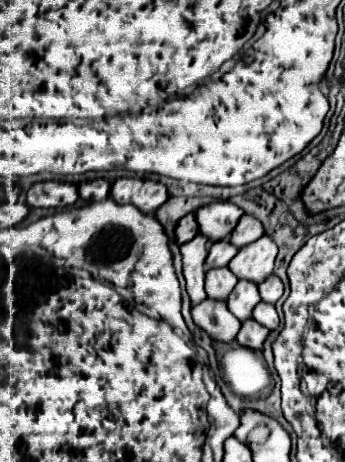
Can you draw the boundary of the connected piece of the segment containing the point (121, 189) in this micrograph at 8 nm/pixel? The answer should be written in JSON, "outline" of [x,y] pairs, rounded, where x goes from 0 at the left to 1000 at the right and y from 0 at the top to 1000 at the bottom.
{"outline":[[[342,385],[319,407],[319,424],[342,442],[388,442],[406,459],[423,463],[441,463],[487,433],[475,398],[406,385]]]}

